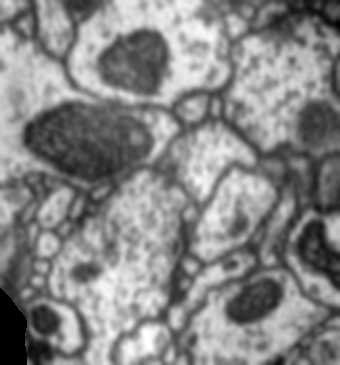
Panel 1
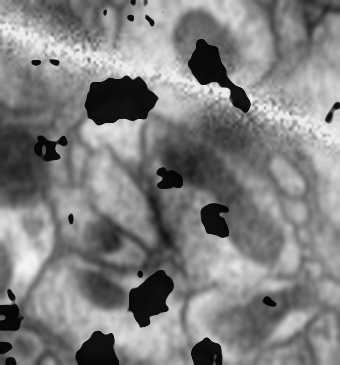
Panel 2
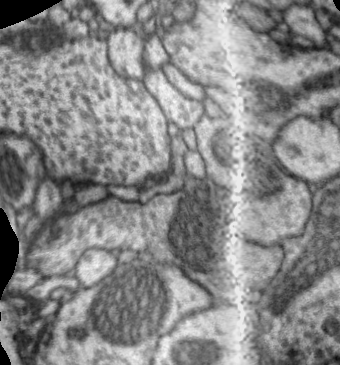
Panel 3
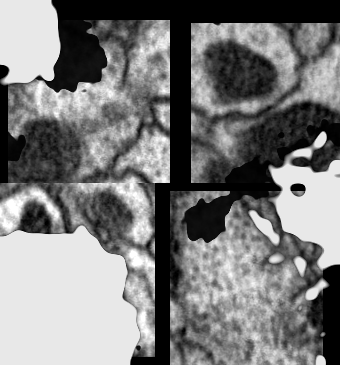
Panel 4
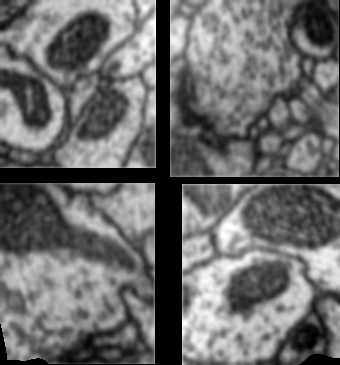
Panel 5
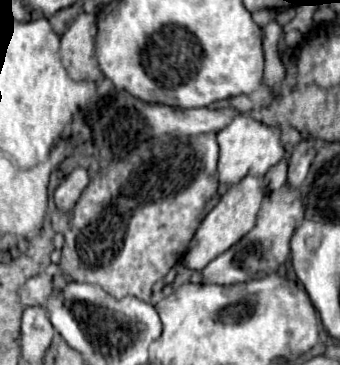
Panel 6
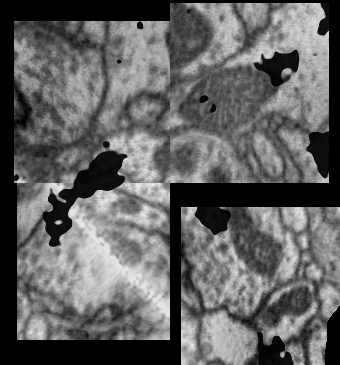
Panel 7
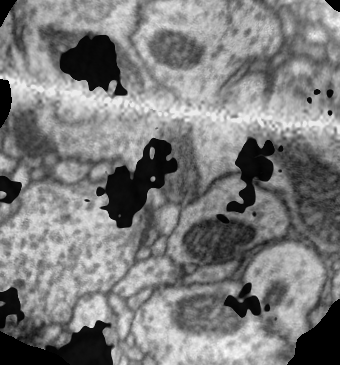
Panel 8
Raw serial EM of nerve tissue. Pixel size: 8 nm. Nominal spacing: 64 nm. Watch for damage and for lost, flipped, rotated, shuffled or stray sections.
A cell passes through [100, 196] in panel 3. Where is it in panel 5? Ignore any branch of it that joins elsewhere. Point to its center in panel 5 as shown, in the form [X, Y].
[279, 114]

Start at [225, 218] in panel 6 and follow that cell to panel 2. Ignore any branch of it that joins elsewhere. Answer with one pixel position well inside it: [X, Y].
[116, 196]

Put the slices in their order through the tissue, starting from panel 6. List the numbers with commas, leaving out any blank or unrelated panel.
6, 2, 7, 1, 4, 5, 8, 3

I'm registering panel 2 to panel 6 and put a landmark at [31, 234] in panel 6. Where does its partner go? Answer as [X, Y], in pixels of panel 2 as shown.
[331, 229]

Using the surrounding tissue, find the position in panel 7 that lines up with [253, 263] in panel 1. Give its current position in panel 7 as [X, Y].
[106, 207]

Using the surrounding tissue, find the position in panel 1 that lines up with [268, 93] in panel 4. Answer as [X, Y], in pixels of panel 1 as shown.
[105, 86]

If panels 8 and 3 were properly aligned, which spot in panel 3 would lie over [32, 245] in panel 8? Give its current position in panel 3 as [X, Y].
[60, 118]

